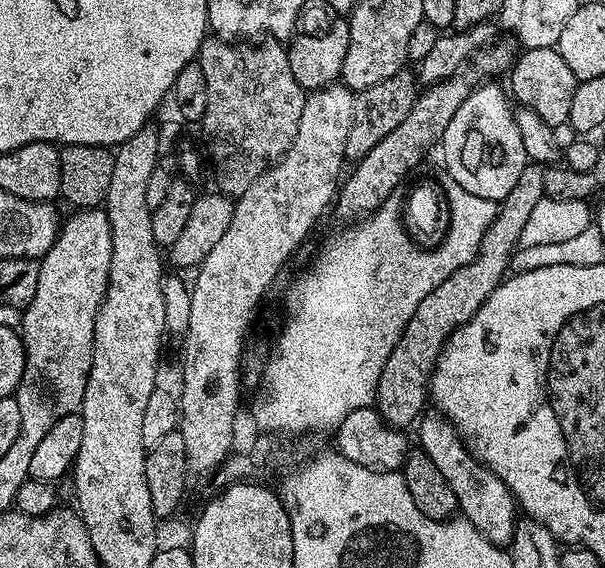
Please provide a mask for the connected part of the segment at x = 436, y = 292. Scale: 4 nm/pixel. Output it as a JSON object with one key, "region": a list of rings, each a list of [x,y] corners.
{"region":[[[529,163],[521,171],[513,191],[498,202],[495,218],[487,225],[483,238],[479,241],[479,250],[475,258],[468,260],[441,287],[433,287],[421,303],[417,303],[417,311],[413,311],[413,319],[405,323],[405,331],[401,331],[401,339],[389,351],[385,359],[385,367],[381,367],[379,382],[375,388],[374,408],[388,425],[406,430],[407,425],[414,426],[424,412],[423,403],[429,399],[431,372],[443,350],[447,340],[455,330],[466,321],[489,299],[491,292],[508,276],[508,265],[515,250],[520,247],[521,231],[525,231],[525,222],[529,219],[533,207],[541,203],[545,191],[545,169],[542,164]]]}

